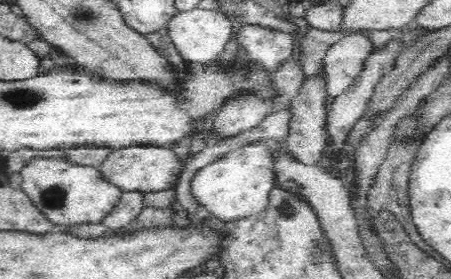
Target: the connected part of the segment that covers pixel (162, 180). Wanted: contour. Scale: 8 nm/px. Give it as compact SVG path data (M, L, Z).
M129 147L109 152L98 167L105 179L122 187L126 192L157 192L175 188L184 168L181 157L165 147Z

